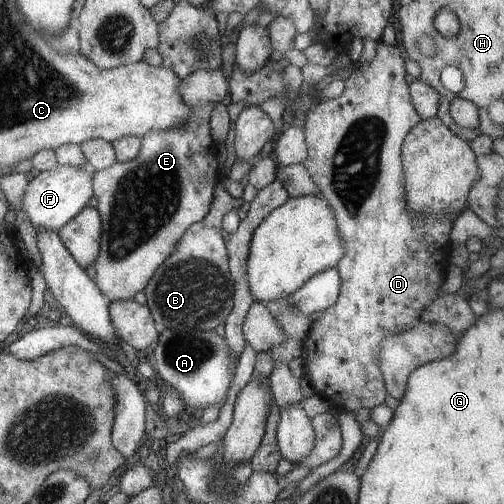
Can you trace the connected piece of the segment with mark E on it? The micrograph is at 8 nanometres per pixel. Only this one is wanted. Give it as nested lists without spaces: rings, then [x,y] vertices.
[[[221,68],[197,69],[184,79],[179,79],[176,91],[188,108],[186,121],[170,129],[147,131],[140,139],[137,156],[130,161],[116,161],[93,173],[92,194],[97,199],[100,214],[100,247],[94,260],[95,284],[112,303],[131,299],[145,288],[153,271],[173,252],[185,229],[201,220],[207,213],[213,198],[213,187],[219,180],[217,167],[217,144],[209,135],[209,114],[217,102],[228,94],[228,82],[221,75]]]

